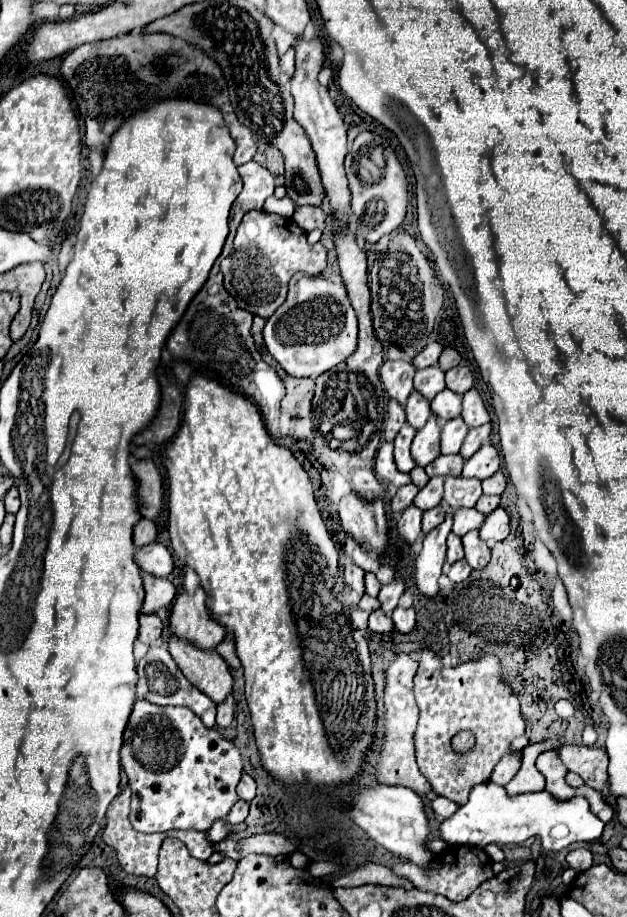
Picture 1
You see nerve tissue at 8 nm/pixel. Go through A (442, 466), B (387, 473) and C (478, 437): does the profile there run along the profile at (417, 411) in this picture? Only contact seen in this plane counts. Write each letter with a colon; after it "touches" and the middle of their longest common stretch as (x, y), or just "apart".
A: apart
B: apart
C: apart

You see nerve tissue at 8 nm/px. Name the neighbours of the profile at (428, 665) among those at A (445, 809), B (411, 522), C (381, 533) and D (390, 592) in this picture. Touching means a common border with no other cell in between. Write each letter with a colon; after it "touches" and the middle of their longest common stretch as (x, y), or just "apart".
A: touches (449, 799)
B: apart
C: apart
D: apart

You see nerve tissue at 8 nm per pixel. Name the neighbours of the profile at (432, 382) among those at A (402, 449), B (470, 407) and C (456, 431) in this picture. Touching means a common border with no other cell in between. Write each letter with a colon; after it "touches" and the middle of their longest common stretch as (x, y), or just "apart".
A: apart
B: apart
C: apart

